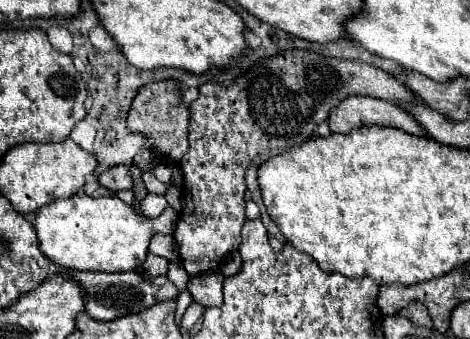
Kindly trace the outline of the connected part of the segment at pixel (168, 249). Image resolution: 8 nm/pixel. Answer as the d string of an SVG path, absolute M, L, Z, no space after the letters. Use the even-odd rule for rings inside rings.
M162 233L152 235L148 251L150 251L150 253L156 253L156 255L168 259L168 261L178 261L178 255L176 255L176 241L172 239L172 235L162 235Z

